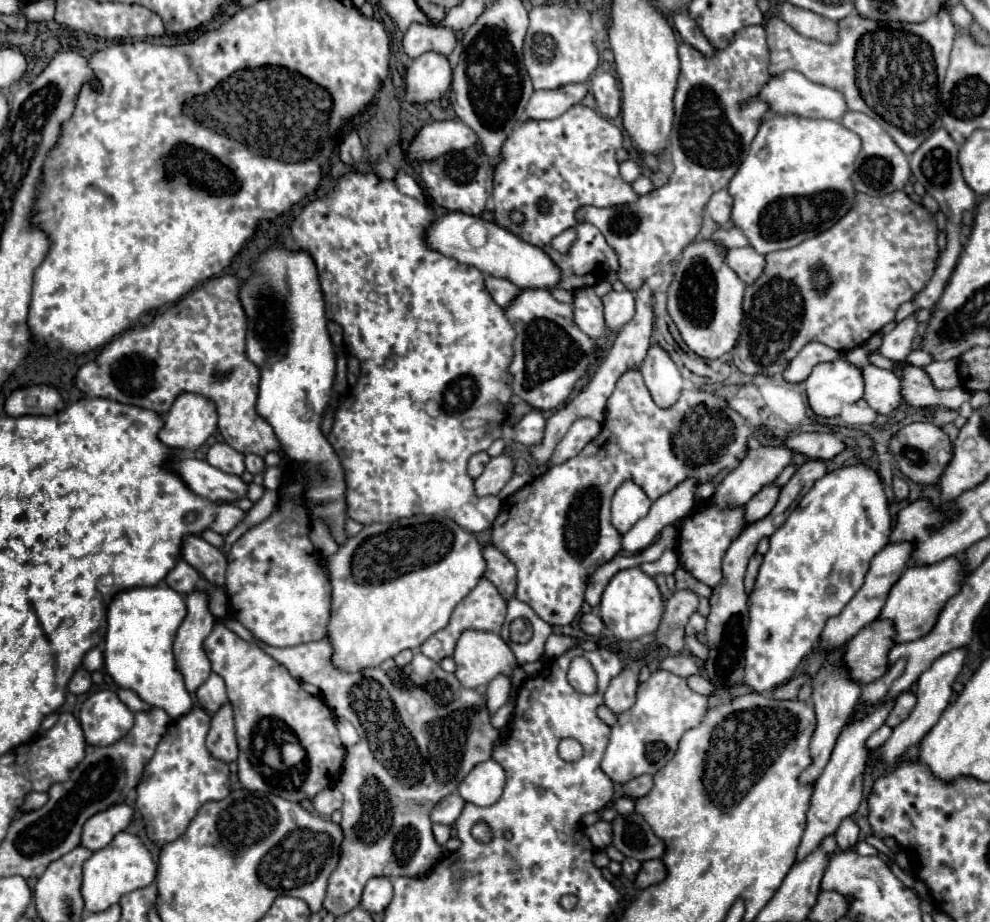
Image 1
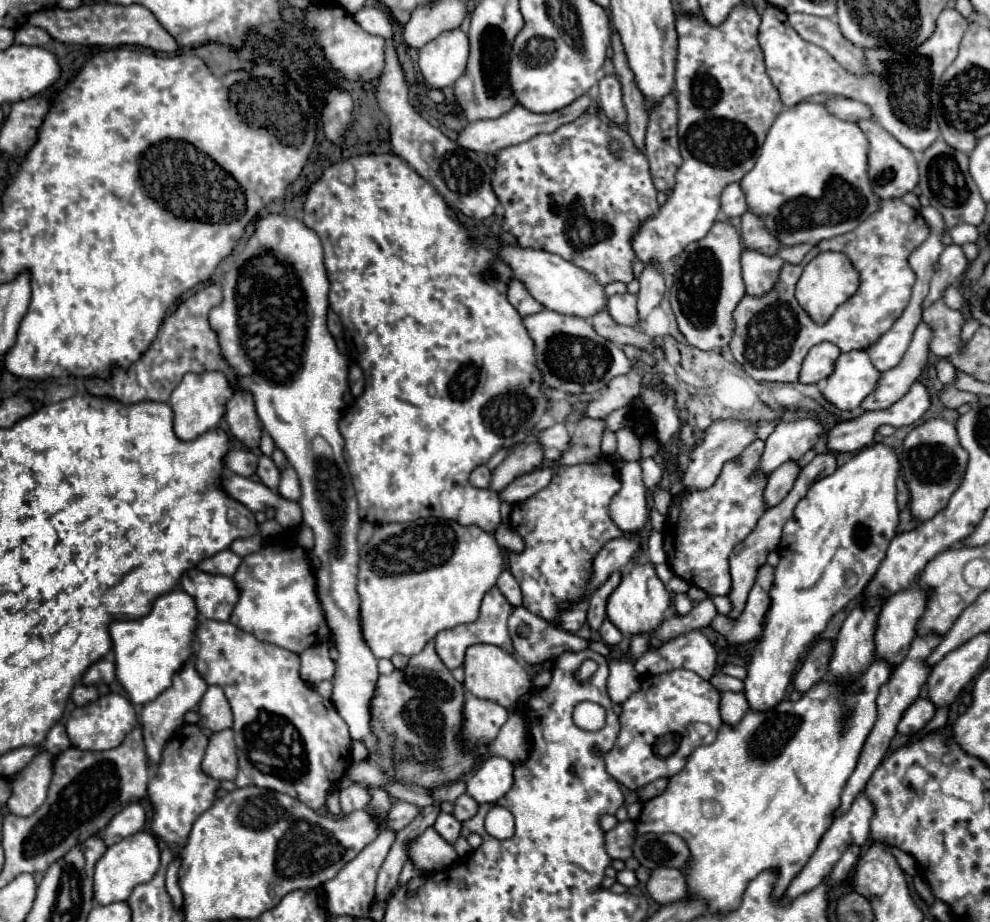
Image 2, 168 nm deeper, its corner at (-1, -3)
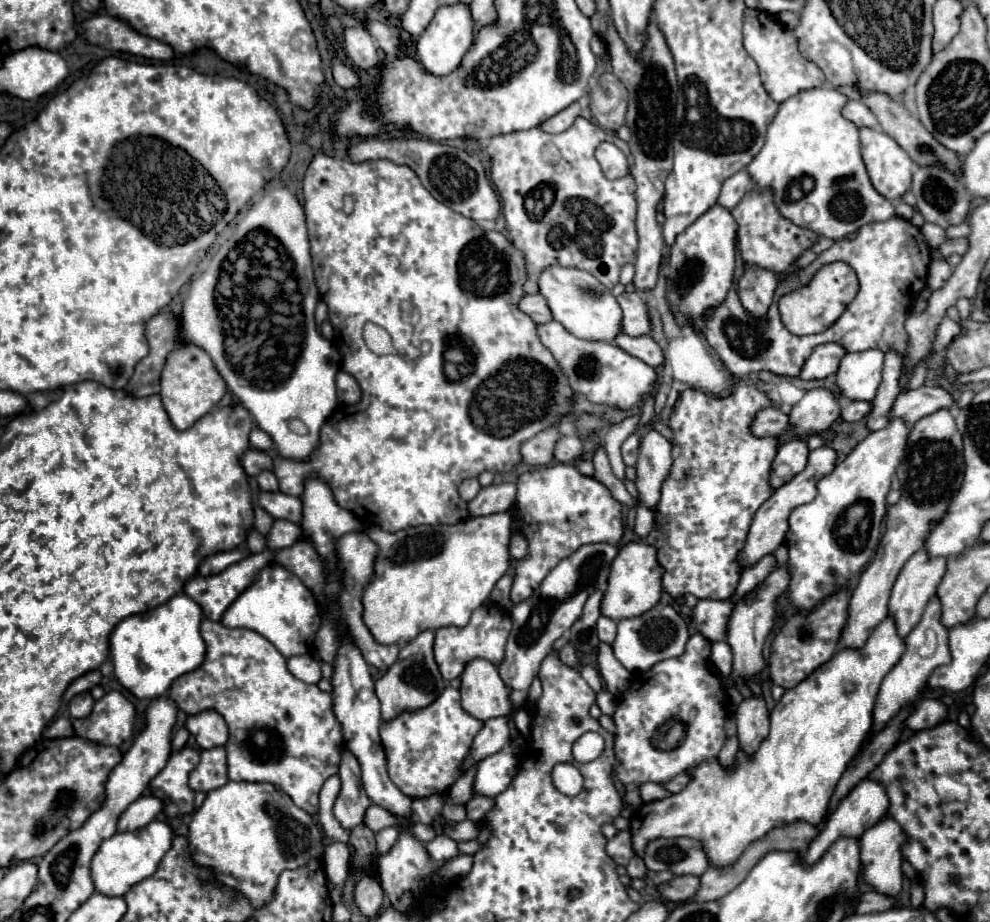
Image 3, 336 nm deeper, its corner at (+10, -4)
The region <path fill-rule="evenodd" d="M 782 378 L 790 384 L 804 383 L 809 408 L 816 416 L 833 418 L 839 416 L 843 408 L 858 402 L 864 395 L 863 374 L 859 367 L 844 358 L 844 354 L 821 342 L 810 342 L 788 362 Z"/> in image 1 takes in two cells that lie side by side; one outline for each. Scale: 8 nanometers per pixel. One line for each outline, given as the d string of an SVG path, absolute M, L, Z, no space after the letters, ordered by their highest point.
M810 342L788 362L786 369L782 372L782 378L790 384L803 383L817 364L843 358L844 354L837 352L834 348L825 346L821 342Z
M846 358L817 364L803 383L809 408L816 416L823 418L839 416L845 406L854 404L863 398L865 388L861 369L847 361Z

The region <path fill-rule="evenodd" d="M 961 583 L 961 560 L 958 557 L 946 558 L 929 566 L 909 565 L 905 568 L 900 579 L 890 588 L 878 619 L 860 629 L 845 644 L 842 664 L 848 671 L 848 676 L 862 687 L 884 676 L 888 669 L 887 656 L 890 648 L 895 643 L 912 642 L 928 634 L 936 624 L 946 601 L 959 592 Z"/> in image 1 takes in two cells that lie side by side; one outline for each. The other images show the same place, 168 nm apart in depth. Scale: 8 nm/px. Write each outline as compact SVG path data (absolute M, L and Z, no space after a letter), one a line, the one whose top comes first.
M958 557L946 558L942 562L929 564L929 566L909 565L900 579L890 588L878 619L893 622L896 632L894 643L901 644L917 640L932 630L944 604L959 592L961 583L961 560Z
M874 620L845 644L842 664L848 676L862 687L879 680L888 669L887 656L895 644L893 622Z

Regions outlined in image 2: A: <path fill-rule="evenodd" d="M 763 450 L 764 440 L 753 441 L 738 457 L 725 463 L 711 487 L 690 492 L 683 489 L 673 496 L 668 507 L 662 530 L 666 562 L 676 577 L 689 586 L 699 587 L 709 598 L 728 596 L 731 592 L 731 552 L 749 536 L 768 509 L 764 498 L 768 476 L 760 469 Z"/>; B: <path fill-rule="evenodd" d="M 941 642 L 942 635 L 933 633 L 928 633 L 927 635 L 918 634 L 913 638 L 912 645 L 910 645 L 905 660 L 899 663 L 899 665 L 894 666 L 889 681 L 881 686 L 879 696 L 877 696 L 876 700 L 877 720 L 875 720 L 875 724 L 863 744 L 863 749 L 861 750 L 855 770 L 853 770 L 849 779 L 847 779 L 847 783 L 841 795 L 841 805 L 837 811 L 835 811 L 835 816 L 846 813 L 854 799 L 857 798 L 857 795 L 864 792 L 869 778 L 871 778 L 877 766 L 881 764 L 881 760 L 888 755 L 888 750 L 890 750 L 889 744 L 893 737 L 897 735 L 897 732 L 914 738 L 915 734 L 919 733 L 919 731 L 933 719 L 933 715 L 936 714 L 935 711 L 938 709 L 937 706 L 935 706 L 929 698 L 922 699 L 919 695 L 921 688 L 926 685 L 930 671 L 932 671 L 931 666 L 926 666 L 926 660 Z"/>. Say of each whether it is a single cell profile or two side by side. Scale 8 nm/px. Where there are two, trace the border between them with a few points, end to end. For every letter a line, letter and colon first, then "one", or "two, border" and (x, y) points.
A: one
B: two, border (919, 698), (902, 713), (896, 727), (898, 731)

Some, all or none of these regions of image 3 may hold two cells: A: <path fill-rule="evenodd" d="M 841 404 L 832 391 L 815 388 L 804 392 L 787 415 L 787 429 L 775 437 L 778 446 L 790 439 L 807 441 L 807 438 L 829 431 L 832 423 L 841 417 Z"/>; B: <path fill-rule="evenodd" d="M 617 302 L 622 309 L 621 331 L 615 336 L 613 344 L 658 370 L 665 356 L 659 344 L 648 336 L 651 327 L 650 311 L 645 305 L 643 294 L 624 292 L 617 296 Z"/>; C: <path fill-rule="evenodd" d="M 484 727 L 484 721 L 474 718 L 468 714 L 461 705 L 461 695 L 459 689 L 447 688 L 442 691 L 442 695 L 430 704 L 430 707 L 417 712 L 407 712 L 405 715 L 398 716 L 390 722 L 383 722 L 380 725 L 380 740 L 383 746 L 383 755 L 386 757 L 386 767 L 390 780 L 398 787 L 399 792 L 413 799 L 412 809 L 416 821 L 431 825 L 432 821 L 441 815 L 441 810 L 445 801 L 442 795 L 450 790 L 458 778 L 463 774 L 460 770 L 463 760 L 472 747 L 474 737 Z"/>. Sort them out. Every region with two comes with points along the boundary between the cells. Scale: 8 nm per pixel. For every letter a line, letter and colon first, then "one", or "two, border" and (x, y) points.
A: one
B: two, border (621, 331), (632, 336), (647, 335)
C: two, border (441, 796), (439, 794), (432, 794), (413, 799)

